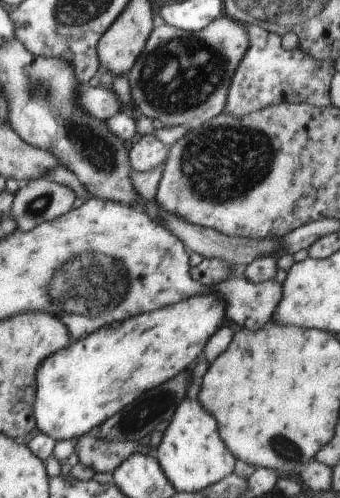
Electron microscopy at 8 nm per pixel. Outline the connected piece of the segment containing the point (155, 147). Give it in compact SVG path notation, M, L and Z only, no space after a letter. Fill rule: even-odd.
M142 135L129 150L129 163L134 170L152 170L165 164L169 155L169 145L165 145L154 135Z

